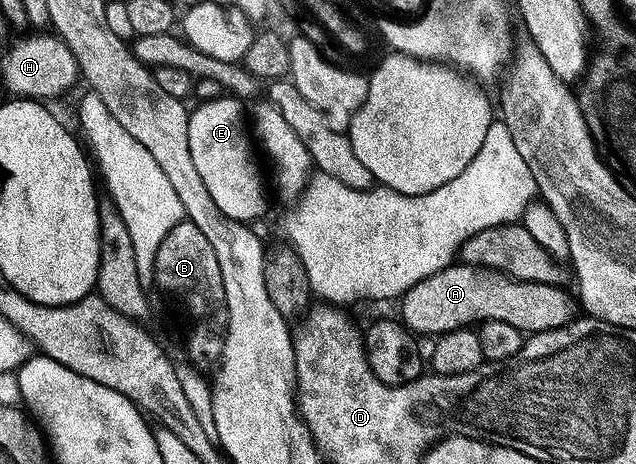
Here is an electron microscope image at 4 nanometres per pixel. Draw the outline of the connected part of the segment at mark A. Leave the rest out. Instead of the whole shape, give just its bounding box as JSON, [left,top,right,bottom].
[400,261,576,337]

